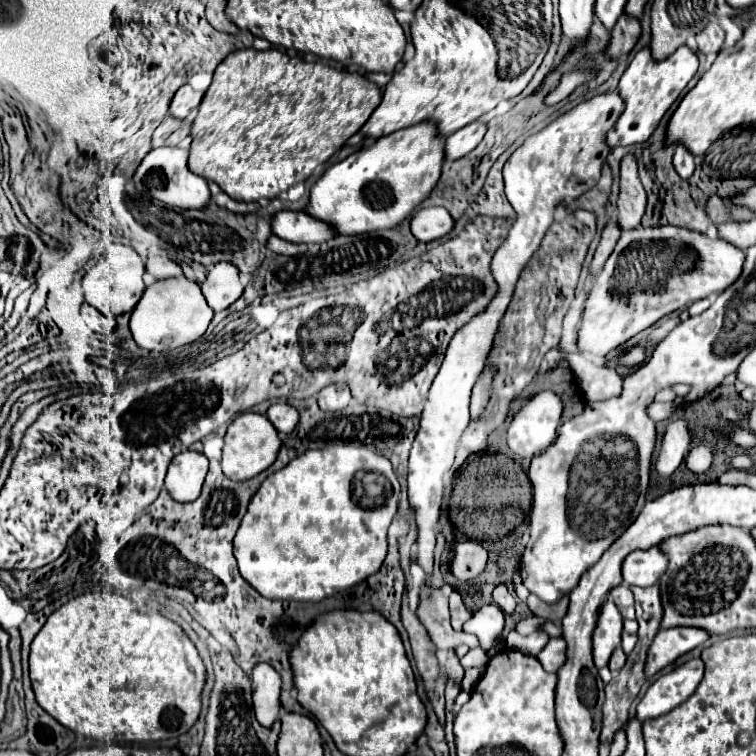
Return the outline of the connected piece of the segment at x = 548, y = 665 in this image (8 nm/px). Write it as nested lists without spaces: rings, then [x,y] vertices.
[[[562,637],[551,638],[545,649],[537,655],[547,673],[557,673],[566,660],[567,645]]]

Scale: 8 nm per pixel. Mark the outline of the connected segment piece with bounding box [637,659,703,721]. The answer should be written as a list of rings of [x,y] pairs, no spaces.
[[[691,659],[685,665],[673,669],[671,673],[659,677],[643,695],[637,705],[639,721],[651,719],[663,713],[669,713],[677,705],[689,699],[689,695],[697,689],[703,679],[703,661]]]

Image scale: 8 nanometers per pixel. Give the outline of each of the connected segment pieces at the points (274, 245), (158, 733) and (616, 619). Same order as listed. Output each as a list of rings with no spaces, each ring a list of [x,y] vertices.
[[[277,235],[269,237],[269,249],[279,253],[279,255],[299,255],[299,253],[305,253],[307,245],[297,245],[297,243],[289,243]]]
[[[109,591],[83,593],[49,615],[31,643],[31,683],[37,703],[63,727],[103,741],[159,741],[187,733],[201,713],[205,665],[187,633],[159,611],[143,615],[131,599]]]
[[[609,601],[603,605],[597,627],[593,631],[593,663],[597,669],[607,665],[613,649],[621,643],[621,631],[623,617],[619,609],[613,605],[613,601]]]

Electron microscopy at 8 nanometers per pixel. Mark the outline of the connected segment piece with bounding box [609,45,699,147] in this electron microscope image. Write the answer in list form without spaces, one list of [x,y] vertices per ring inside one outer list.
[[[681,45],[673,55],[669,55],[663,61],[653,59],[649,47],[637,51],[637,55],[633,57],[633,61],[629,63],[619,81],[619,93],[625,101],[625,115],[621,115],[617,125],[611,129],[609,145],[615,147],[645,143],[659,127],[663,115],[669,111],[669,107],[677,101],[681,91],[693,79],[693,75],[697,73],[697,65],[699,65],[697,55],[687,45]]]

